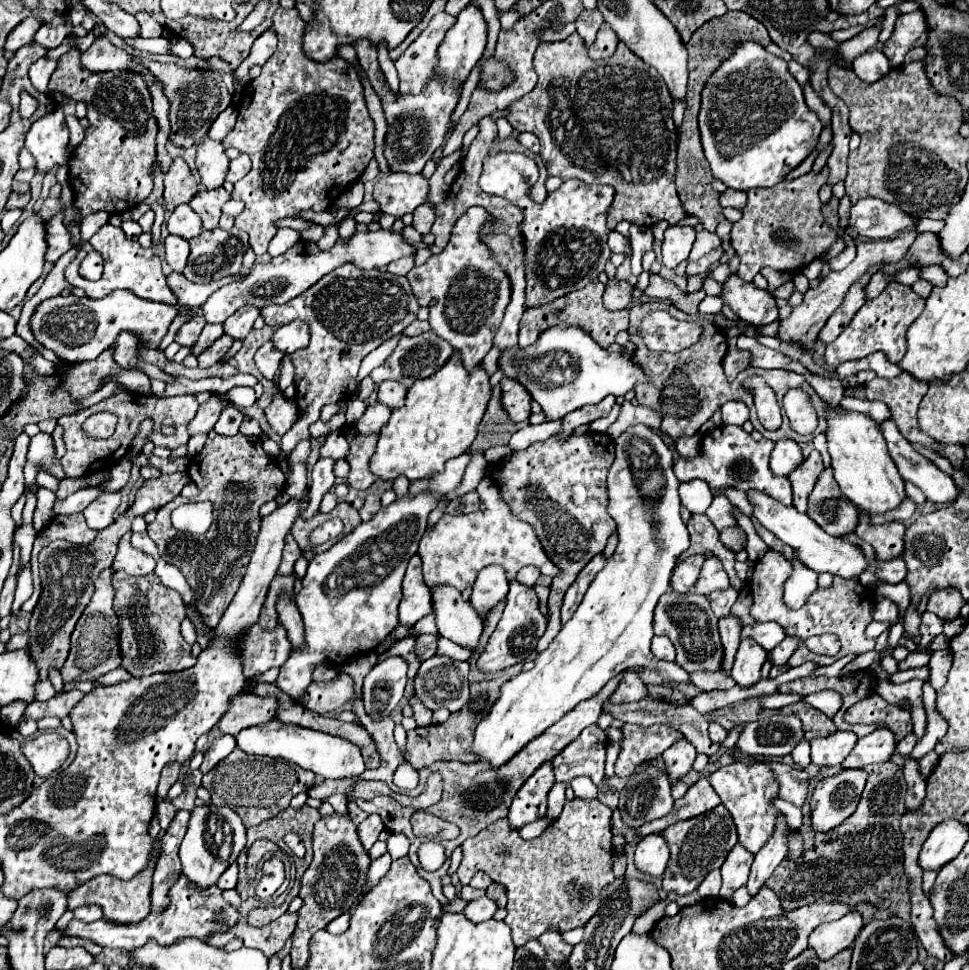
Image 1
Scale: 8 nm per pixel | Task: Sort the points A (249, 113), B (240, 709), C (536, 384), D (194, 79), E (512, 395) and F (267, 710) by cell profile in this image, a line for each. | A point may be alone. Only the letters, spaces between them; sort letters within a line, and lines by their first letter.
A
B F
C
D
E

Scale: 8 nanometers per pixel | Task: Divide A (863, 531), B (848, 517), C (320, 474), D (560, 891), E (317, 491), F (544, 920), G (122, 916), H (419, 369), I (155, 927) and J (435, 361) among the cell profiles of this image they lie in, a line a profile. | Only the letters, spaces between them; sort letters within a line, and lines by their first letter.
A
B
C E
D F
G
H J
I

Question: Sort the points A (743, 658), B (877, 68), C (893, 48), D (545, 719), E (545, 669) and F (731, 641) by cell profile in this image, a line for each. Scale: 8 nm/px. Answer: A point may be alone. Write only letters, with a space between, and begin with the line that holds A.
A
B
C
D E
F

